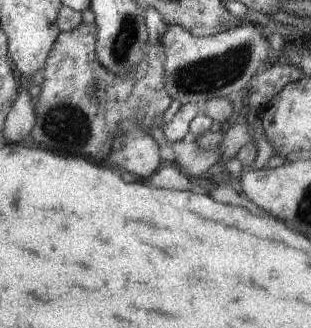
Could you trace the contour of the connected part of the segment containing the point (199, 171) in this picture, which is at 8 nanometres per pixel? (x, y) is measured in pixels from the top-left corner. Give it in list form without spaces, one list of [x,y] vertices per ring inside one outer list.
[[[190,137],[183,141],[172,142],[170,146],[173,148],[173,154],[175,154],[173,162],[188,177],[204,178],[207,170],[214,165],[220,154],[218,148],[213,151],[203,150]]]

